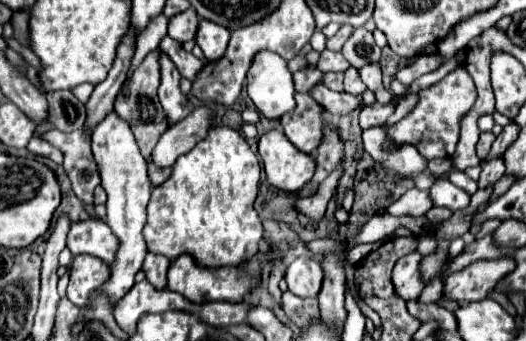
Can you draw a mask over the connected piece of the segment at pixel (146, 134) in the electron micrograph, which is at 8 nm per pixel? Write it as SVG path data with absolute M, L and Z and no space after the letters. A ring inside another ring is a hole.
M153 50L149 52L143 62L131 72L131 78L129 78L129 92L123 92L119 94L119 98L115 100L115 112L129 122L135 138L137 138L137 144L143 152L143 156L147 158L155 146L155 142L159 140L159 136L169 128L165 126L165 114L163 114L163 108L159 104L159 98L157 98L157 88L159 88L159 82L161 82L161 74L159 74L159 50Z

